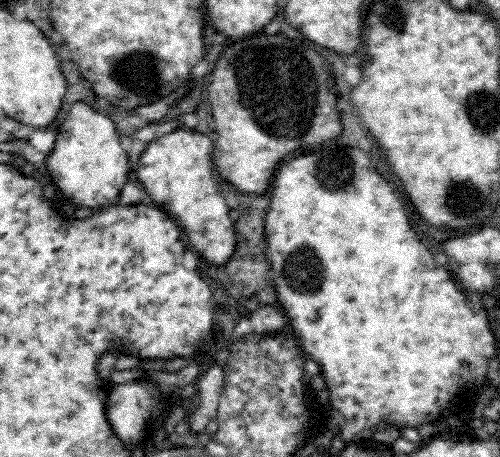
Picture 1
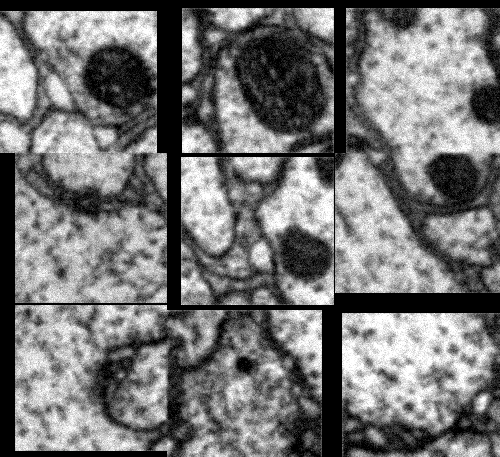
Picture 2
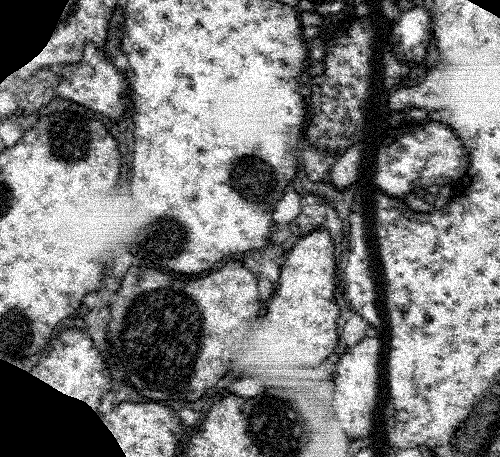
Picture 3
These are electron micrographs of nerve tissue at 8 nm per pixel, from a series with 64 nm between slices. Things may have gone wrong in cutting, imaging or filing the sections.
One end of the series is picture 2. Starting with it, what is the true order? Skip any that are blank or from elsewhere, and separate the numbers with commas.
2, 3, 1

